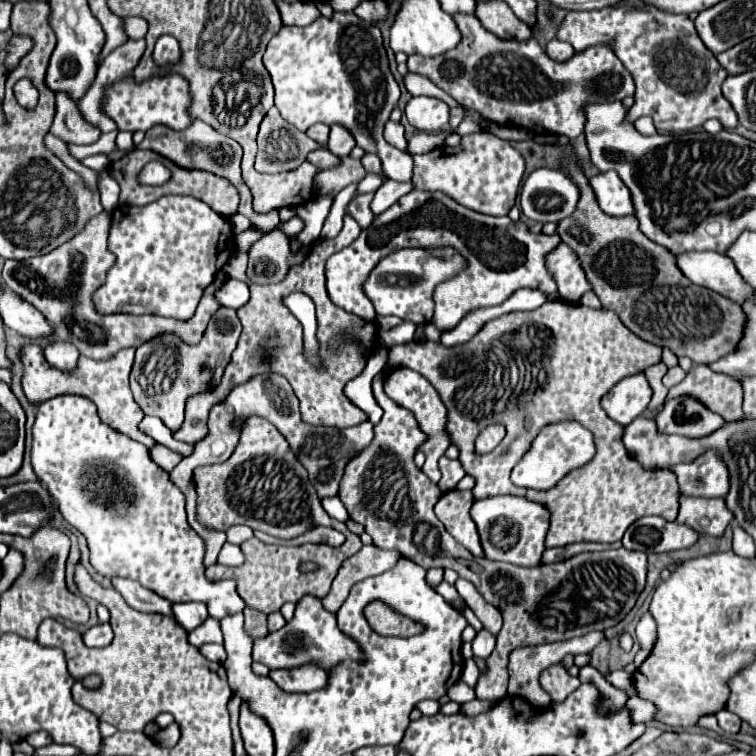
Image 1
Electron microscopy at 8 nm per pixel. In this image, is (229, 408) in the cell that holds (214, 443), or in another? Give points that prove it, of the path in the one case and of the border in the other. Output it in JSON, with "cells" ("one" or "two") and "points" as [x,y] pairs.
{"cells":"one","points":[[223,428]]}

